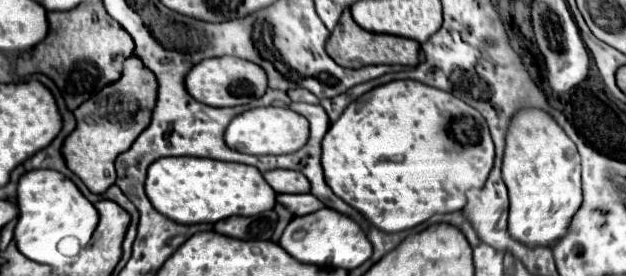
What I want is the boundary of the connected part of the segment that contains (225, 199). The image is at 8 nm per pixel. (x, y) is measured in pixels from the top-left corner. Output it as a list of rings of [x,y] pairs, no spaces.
[[[203,157],[157,159],[147,171],[145,193],[159,213],[177,223],[217,223],[233,215],[259,215],[273,209],[277,199],[257,167]]]

